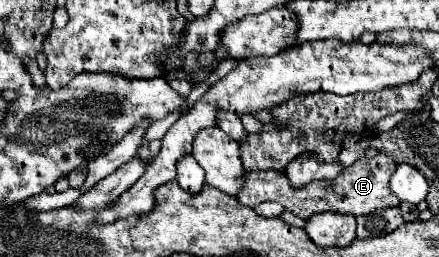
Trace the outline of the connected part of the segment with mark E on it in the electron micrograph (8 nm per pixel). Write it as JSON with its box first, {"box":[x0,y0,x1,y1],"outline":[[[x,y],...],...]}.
{"box":[236,153,400,219],"outline":[[[378,153],[372,159],[360,159],[352,167],[344,169],[334,181],[324,181],[324,183],[310,183],[308,187],[294,189],[284,173],[278,171],[246,171],[244,173],[244,191],[236,195],[236,201],[244,207],[256,207],[258,203],[264,201],[276,201],[284,209],[292,211],[298,217],[310,219],[316,213],[324,211],[334,211],[334,213],[350,213],[350,215],[366,215],[376,209],[386,209],[386,207],[398,207],[400,199],[392,195],[392,189],[388,187],[388,179],[392,177],[392,171],[396,171],[396,163],[388,157]]]}

